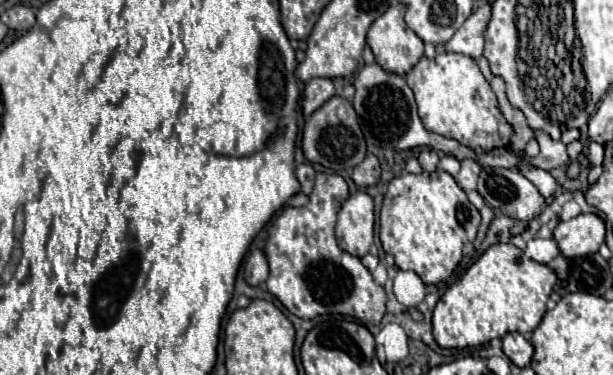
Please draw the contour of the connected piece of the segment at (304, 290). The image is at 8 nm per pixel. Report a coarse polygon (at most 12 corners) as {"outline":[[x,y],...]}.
{"outline":[[317,173],[275,215],[267,291],[301,319],[379,325],[387,301],[333,227],[349,189]]}

